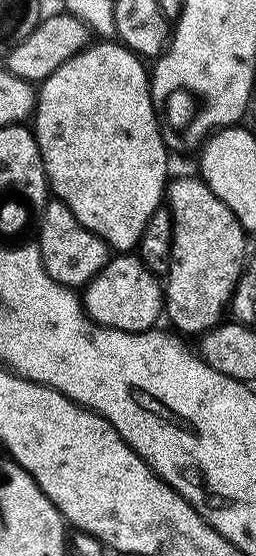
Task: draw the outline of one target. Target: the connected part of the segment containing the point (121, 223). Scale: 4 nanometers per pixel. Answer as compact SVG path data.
M119 42L112 44L93 43L87 48L81 49L76 56L72 56L68 61L62 62L60 66L49 77L39 85L38 95L34 107L34 135L40 147L40 157L44 163L44 173L48 176L48 186L51 195L64 204L70 206L74 218L86 226L98 238L107 242L109 249L115 250L120 254L128 254L133 251L140 243L142 230L146 230L146 222L150 222L150 214L154 214L156 208L161 207L162 201L166 196L166 185L169 183L168 176L168 156L170 150L165 146L164 139L160 133L160 127L156 121L156 110L152 104L151 90L149 88L150 72L144 64L145 61L130 51Z

